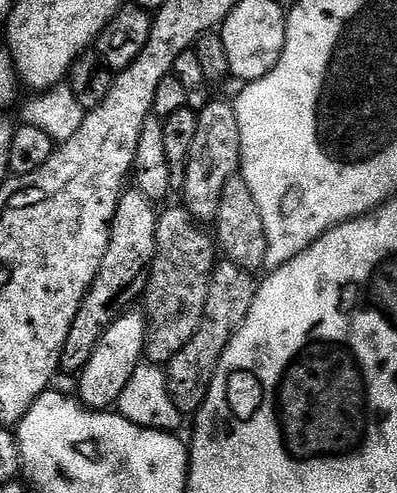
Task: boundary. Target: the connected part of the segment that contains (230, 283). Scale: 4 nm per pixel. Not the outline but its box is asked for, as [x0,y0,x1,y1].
[166,258,258,414]

